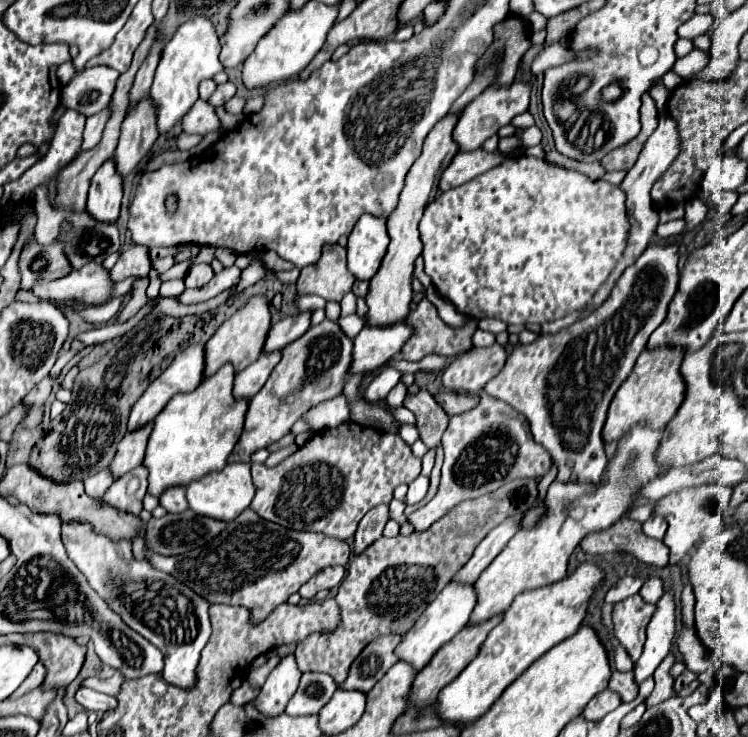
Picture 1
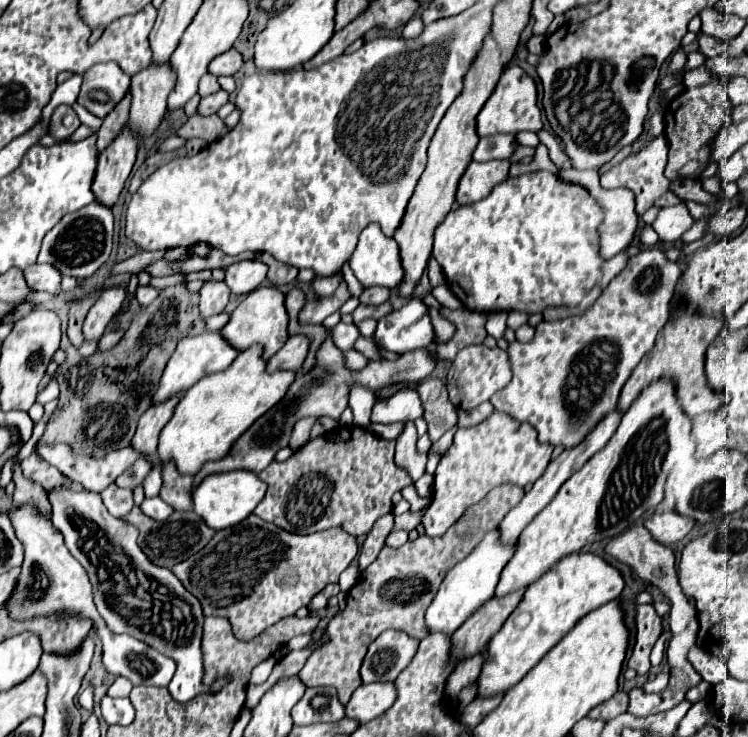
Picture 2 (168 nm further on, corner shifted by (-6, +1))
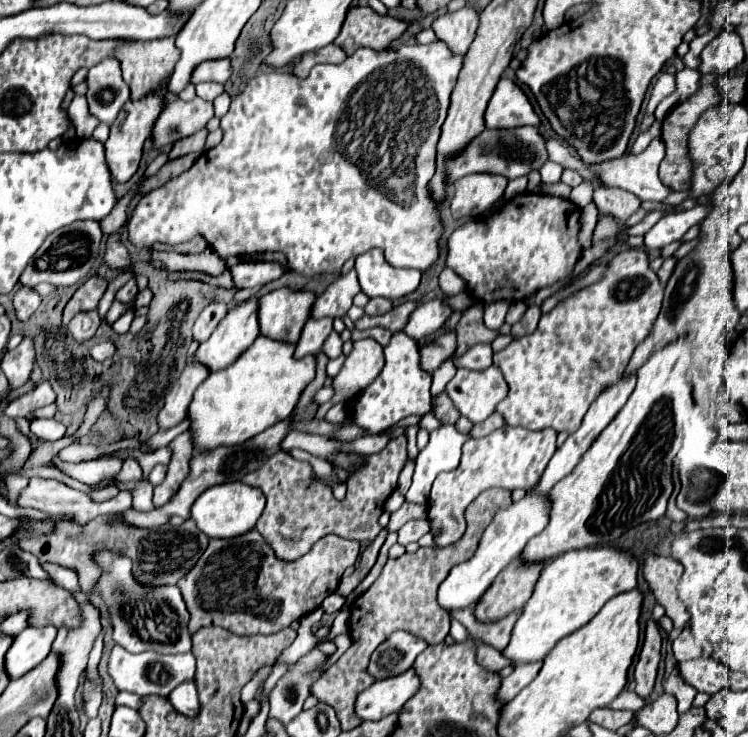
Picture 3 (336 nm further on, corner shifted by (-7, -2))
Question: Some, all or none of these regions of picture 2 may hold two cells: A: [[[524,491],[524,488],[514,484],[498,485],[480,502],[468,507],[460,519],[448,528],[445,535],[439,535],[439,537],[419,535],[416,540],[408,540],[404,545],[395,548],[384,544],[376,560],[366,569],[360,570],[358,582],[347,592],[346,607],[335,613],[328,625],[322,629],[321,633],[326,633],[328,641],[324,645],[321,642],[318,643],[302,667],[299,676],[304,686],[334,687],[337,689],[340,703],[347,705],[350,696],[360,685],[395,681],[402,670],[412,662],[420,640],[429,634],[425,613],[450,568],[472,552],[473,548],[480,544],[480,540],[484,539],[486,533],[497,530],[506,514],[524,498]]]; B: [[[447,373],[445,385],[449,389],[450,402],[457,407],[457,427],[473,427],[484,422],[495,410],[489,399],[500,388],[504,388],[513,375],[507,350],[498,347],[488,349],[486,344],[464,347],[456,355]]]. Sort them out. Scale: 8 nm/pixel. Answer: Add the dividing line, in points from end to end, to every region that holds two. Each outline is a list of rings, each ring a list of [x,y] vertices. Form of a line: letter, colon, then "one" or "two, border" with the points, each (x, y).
A: two, border (419, 640), (403, 630), (384, 630), (366, 649), (359, 668), (360, 679), (363, 683)
B: two, border (488, 401), (482, 401), (471, 409), (457, 408)

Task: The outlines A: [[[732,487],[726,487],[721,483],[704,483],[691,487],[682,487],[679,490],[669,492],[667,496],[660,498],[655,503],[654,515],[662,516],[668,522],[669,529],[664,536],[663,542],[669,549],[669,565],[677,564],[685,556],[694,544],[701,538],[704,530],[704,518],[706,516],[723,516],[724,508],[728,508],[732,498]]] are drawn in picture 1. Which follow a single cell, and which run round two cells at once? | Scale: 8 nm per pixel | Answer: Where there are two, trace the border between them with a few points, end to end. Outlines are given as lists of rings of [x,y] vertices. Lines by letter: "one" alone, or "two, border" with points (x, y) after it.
A: one

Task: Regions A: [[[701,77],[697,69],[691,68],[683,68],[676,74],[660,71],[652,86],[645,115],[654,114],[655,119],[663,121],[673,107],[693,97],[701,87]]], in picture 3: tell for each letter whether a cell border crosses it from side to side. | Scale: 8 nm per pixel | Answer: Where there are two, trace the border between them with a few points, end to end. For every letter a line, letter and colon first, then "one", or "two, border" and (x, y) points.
A: two, border (674, 74), (674, 89), (656, 106), (654, 113)

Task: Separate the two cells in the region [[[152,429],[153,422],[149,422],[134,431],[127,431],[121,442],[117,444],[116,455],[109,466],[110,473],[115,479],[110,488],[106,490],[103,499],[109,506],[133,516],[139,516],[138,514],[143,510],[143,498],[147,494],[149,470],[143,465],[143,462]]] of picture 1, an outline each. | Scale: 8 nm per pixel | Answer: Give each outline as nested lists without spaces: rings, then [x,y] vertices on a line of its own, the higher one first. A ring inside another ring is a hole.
[[[149,422],[134,431],[127,431],[121,442],[117,444],[116,455],[109,466],[110,473],[115,479],[143,465],[152,429],[153,422]]]
[[[139,465],[131,472],[114,479],[114,483],[104,494],[105,503],[117,508],[118,511],[139,516],[143,510],[144,495],[147,494],[148,474],[146,466]]]

